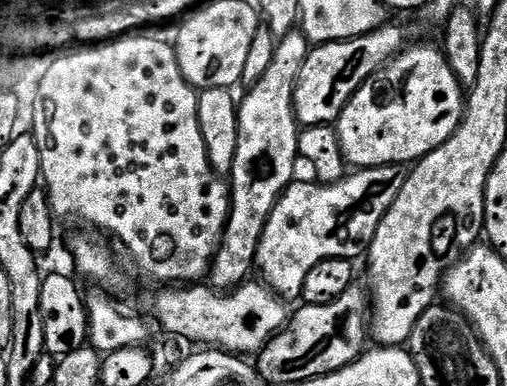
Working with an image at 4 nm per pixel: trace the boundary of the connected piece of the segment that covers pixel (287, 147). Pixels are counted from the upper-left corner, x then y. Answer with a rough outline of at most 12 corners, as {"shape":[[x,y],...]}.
{"shape":[[277,38],[238,101],[230,218],[208,281],[255,272],[264,227],[295,180],[294,92],[311,44]]}

